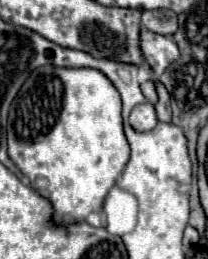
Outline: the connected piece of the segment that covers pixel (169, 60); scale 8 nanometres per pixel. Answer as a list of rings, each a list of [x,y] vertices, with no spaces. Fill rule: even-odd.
[[[141,28],[141,52],[157,76],[161,76],[161,72],[165,72],[165,68],[169,68],[177,56],[181,56],[173,38],[157,36],[147,28]]]

